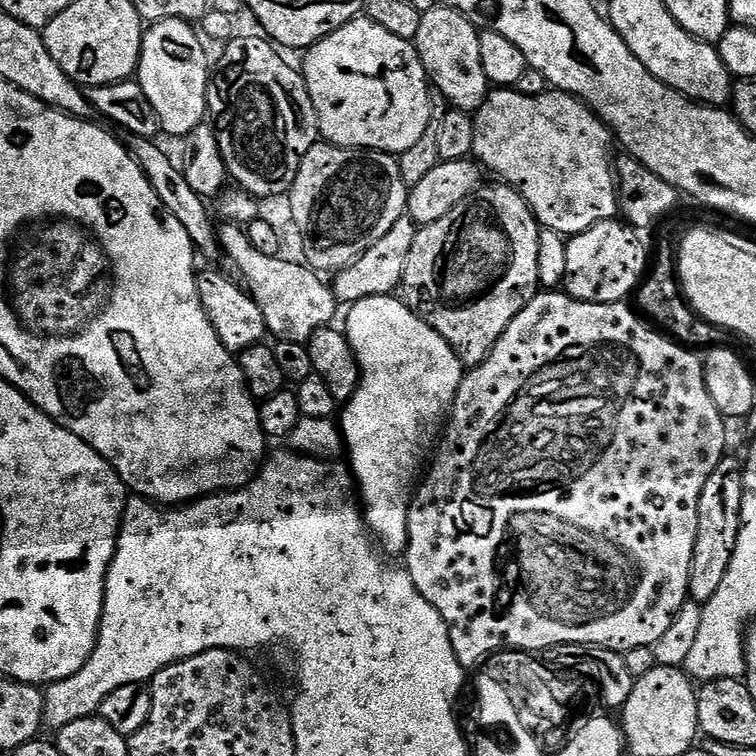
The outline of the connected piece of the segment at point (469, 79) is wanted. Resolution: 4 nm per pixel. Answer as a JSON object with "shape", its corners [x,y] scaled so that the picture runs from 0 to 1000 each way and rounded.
{"shape":[[[574,8],[560,17],[548,54],[570,115],[594,132],[599,144],[628,149],[648,120],[643,93],[638,93],[638,77],[632,73],[635,42],[623,26],[598,11]]]}

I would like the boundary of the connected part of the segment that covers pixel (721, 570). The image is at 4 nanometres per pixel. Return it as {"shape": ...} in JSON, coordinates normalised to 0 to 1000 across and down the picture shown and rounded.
{"shape":[[[968,601],[959,602],[958,607],[950,611],[950,616],[944,616],[944,627],[939,627],[939,634],[929,647],[929,659],[923,664],[923,712],[918,717],[918,738],[913,743],[910,771],[911,790],[921,799],[929,802],[939,796],[950,775],[955,775],[960,754],[966,754],[966,738],[971,733],[971,722],[976,722],[984,653],[980,610],[975,604],[972,608]]]}

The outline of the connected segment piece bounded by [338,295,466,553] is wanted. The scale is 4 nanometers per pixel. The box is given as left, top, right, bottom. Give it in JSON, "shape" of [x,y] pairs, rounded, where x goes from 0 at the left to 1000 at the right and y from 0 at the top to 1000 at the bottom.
{"shape":[[[522,390],[479,394],[472,402],[464,403],[459,413],[460,430],[454,430],[452,438],[460,446],[460,456],[468,463],[471,478],[476,484],[476,508],[471,512],[471,519],[467,524],[454,536],[452,549],[448,552],[447,560],[455,573],[458,603],[463,610],[466,628],[474,642],[474,660],[479,668],[481,690],[487,696],[487,702],[496,710],[501,724],[509,731],[533,731],[540,722],[540,673],[545,669],[548,647],[552,644],[553,631],[557,628],[556,612],[560,611],[561,602],[566,598],[566,591],[569,591],[569,598],[573,589],[578,586],[585,567],[589,565],[598,542],[598,534],[603,530],[603,519],[608,513],[608,507],[614,504],[616,483],[608,478],[606,468],[601,468],[601,463],[593,456],[590,447],[585,447],[585,442],[579,442],[579,437],[574,437],[563,426],[558,426],[558,421],[553,421],[553,415],[548,415],[544,407],[534,401],[533,396],[525,394]]]}

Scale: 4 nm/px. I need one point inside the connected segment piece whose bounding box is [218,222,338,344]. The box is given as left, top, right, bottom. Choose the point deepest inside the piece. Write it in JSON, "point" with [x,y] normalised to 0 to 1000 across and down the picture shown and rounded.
{"point":[388,394]}

